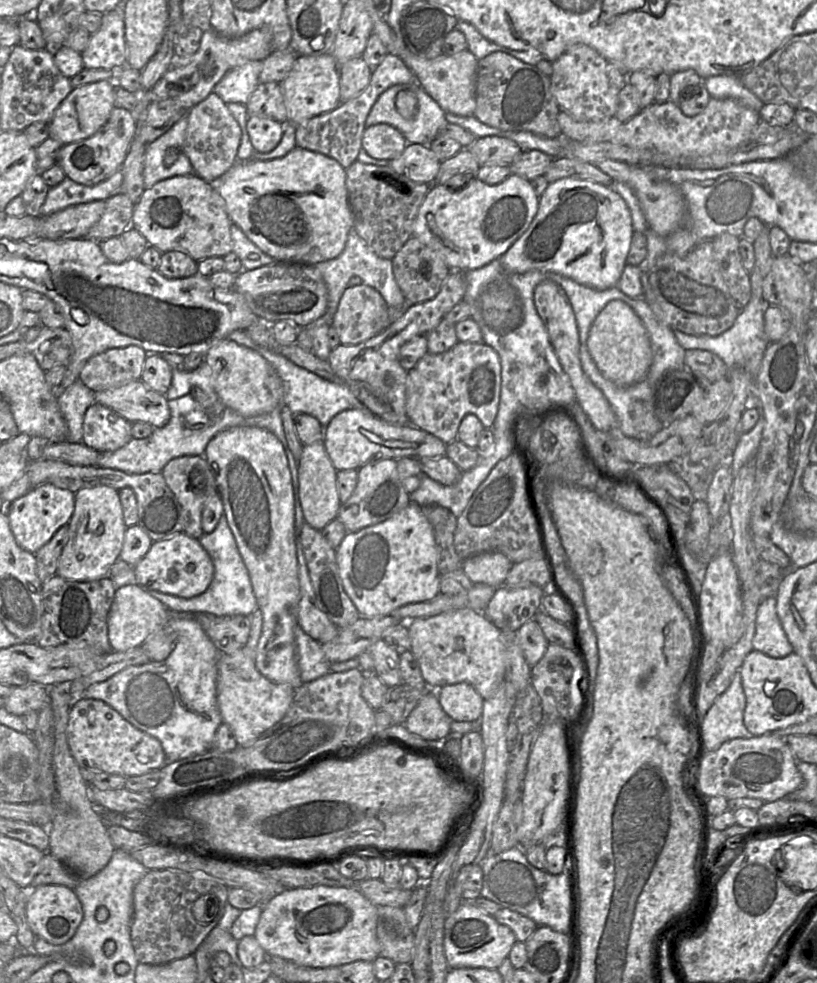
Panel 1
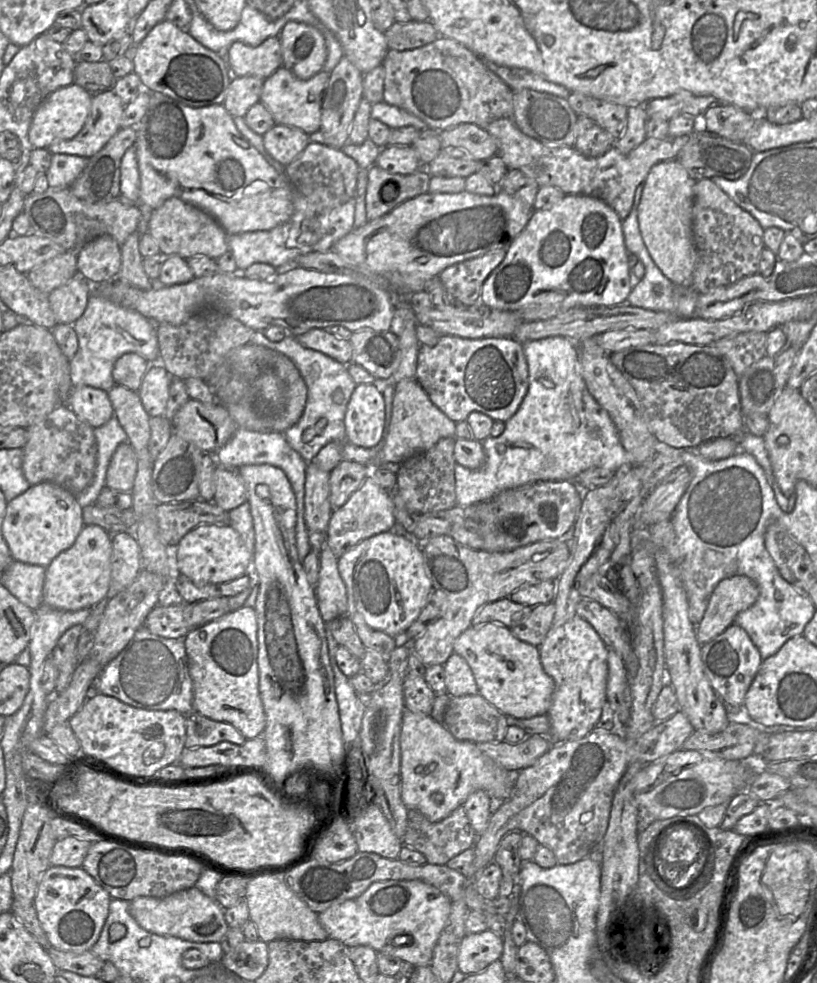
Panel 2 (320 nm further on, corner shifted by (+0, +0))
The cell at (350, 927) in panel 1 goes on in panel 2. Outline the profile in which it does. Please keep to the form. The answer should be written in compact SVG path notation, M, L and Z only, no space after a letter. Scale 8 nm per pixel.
M387 880L372 883L359 897L330 906L318 914L328 938L335 939L349 948L369 946L377 952L386 952L415 967L431 966L434 947L445 927L452 901L434 886L420 880Z

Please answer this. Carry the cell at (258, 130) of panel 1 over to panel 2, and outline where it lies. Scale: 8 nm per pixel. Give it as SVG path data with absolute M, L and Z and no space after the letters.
M277 123L262 138L267 153L284 166L291 163L311 143L309 134L303 130Z

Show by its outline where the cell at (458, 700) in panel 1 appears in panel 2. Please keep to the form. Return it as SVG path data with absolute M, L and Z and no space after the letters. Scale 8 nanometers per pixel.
M456 653L451 654L443 667L447 693L451 697L478 693L478 687L472 670L462 656Z

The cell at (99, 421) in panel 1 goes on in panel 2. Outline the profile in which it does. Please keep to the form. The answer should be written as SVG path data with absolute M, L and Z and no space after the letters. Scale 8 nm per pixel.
M91 386L74 388L66 404L93 429L105 425L114 414L108 392Z

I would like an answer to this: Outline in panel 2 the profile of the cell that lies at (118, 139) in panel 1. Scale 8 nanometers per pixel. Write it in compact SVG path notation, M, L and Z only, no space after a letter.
M113 89L93 95L90 114L83 128L72 139L52 144L49 152L92 157L121 129L124 108Z

